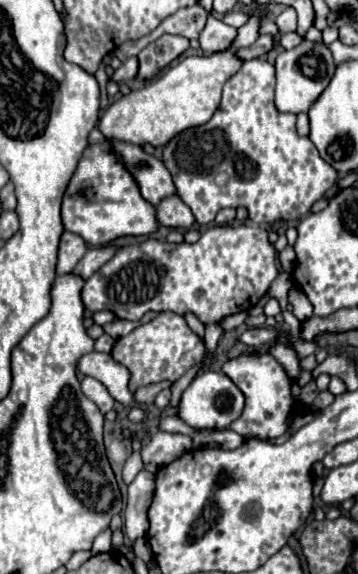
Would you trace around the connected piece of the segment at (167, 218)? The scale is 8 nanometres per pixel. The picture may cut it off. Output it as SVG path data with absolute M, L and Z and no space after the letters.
M166 197L156 207L156 215L162 225L172 229L190 229L196 223L192 209L180 197Z

